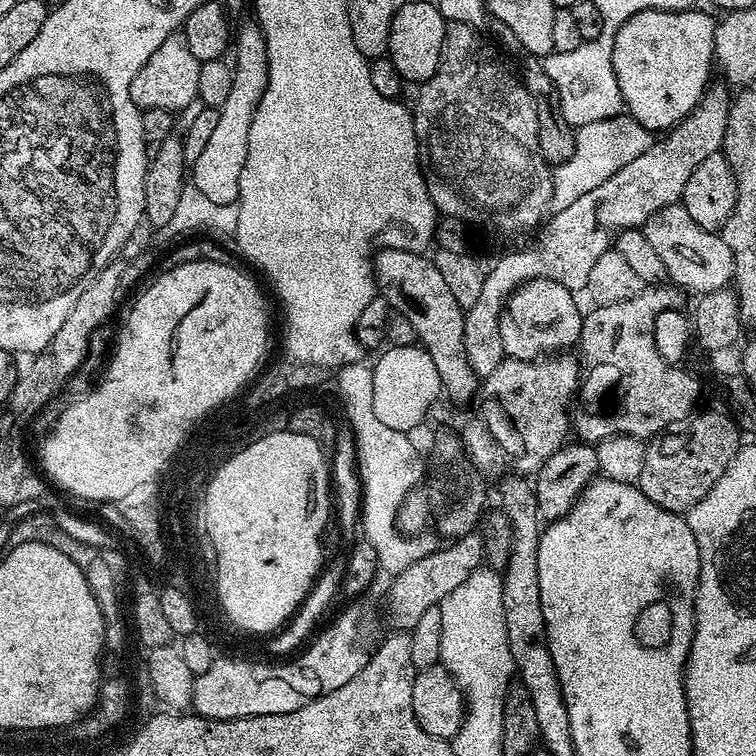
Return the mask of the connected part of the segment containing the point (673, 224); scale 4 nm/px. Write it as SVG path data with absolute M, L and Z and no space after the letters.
M677 202L658 210L642 225L642 231L650 241L654 254L662 258L668 271L668 280L685 293L703 294L719 288L727 288L736 275L730 246L726 246L720 232L707 232L686 214L683 203Z

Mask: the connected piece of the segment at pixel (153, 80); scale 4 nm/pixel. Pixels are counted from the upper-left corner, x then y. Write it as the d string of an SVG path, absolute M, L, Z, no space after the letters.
M177 30L153 47L150 58L146 58L146 66L134 74L134 82L130 82L130 98L142 110L157 108L179 114L183 108L191 109L197 103L198 70L201 63L201 60L194 58L183 31Z

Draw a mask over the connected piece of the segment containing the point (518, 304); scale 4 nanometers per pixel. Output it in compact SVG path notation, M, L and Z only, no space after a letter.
M547 278L527 280L509 296L504 304L504 311L500 313L498 334L502 334L502 350L505 357L513 360L538 360L549 354L560 354L571 346L579 345L580 331L584 325L584 316L576 305L577 297L566 286Z

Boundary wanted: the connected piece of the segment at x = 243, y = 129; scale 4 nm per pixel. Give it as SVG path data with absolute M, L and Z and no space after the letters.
M244 24L234 36L234 75L236 86L230 90L230 98L220 110L218 126L210 142L206 142L206 150L198 154L190 168L190 180L198 190L216 203L235 204L239 201L238 178L242 174L242 166L246 166L246 146L250 142L250 122L254 122L254 114L268 81L268 55L266 54L266 38L259 24Z

